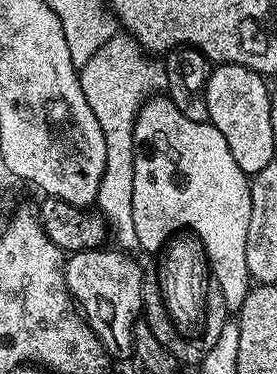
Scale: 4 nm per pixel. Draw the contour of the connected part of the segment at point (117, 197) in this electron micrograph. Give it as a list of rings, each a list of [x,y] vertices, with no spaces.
[[[117,32],[113,38],[106,40],[94,56],[79,67],[80,87],[86,92],[86,104],[90,104],[94,116],[98,116],[98,124],[102,124],[102,136],[106,136],[106,168],[102,176],[102,184],[98,184],[98,196],[95,205],[99,213],[104,215],[111,237],[116,238],[115,245],[125,252],[135,251],[138,247],[138,232],[134,232],[134,124],[140,107],[149,98],[167,91],[168,81],[164,75],[163,65],[153,60],[146,53],[143,46],[136,43],[135,38],[124,32]]]

